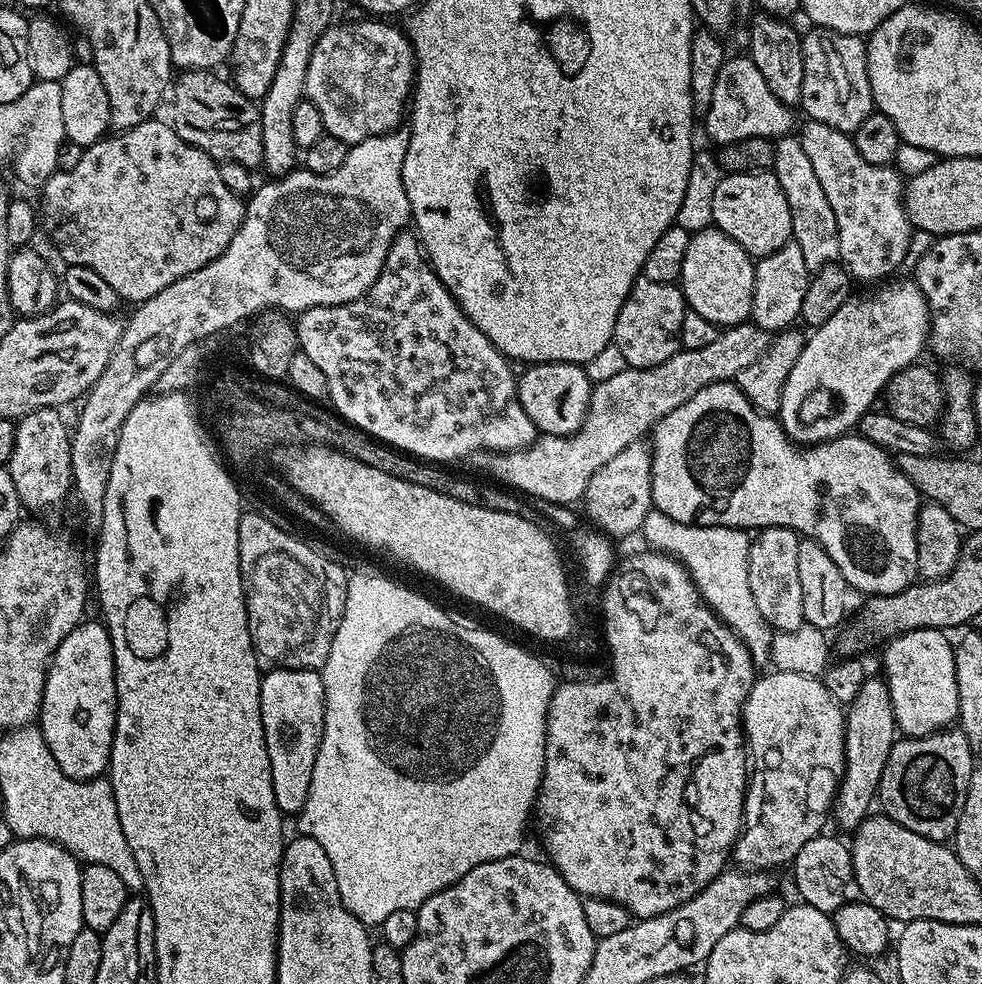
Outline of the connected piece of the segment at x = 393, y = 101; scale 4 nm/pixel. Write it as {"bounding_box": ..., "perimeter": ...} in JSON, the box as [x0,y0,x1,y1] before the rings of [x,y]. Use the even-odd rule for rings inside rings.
{"bounding_box":[304,18,416,146],"perimeter":[[[360,18],[357,24],[333,23],[318,38],[310,58],[310,70],[306,74],[304,87],[307,99],[318,106],[327,135],[342,138],[349,146],[362,142],[371,136],[381,136],[394,132],[401,127],[410,97],[414,91],[416,79],[416,54],[412,51],[412,42],[403,31],[395,28],[395,23],[380,18]]]}

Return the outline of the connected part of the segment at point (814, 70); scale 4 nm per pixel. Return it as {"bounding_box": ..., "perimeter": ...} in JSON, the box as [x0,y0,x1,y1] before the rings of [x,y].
{"bounding_box":[799,27,874,134],"perimeter":[[[813,27],[811,31],[808,33],[805,31],[802,36],[804,73],[802,74],[802,98],[799,107],[804,108],[806,114],[804,116],[809,121],[825,123],[826,126],[836,131],[851,134],[858,126],[862,126],[862,122],[874,110],[868,77],[868,50],[865,41],[859,36],[847,36],[829,28]]]}

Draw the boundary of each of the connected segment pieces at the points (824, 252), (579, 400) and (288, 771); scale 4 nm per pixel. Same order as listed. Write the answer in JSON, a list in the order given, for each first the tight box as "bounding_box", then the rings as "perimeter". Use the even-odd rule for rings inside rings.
[{"bounding_box":[774,135,841,274],"perimeter":[[[799,135],[781,136],[775,141],[774,166],[778,186],[782,186],[782,194],[786,194],[786,202],[790,205],[790,222],[792,223],[792,240],[802,250],[809,273],[815,274],[826,264],[835,264],[841,259],[837,219],[830,208],[822,185],[814,174],[813,163],[805,151]]]},{"bounding_box":[516,364,594,436],"perimeter":[[[533,364],[519,373],[516,382],[518,402],[537,433],[545,436],[573,436],[583,426],[594,383],[579,364]]]},{"bounding_box":[260,668,324,814],"perimeter":[[[275,668],[273,672],[264,672],[260,678],[260,713],[262,714],[262,730],[266,738],[266,754],[270,754],[270,770],[274,778],[274,802],[278,802],[281,813],[298,814],[302,810],[302,806],[306,806],[306,794],[310,794],[310,778],[314,770],[314,762],[318,754],[318,746],[322,742],[322,734],[324,733],[324,677],[319,671],[309,670],[286,670],[285,668]]]}]

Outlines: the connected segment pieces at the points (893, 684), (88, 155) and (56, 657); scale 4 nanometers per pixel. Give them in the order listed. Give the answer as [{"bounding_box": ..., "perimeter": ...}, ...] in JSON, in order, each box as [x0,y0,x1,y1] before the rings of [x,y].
[{"bounding_box":[883,628,958,737],"perimeter":[[[938,628],[910,630],[883,645],[884,672],[890,702],[894,702],[897,729],[905,737],[929,736],[957,723],[958,685],[955,682],[955,654],[949,633]]]},{"bounding_box":[42,118,246,302],"perimeter":[[[159,118],[143,120],[138,126],[117,131],[112,135],[99,140],[96,144],[91,144],[89,148],[83,149],[79,153],[80,157],[77,158],[76,165],[73,168],[61,167],[45,182],[42,189],[42,195],[44,195],[42,228],[43,231],[44,228],[48,231],[48,236],[52,239],[53,246],[60,251],[60,256],[64,259],[65,265],[90,266],[90,270],[95,270],[100,277],[106,278],[106,282],[110,282],[110,286],[114,286],[114,290],[118,290],[121,301],[139,302],[149,300],[160,290],[166,290],[166,286],[178,282],[178,278],[186,278],[190,274],[194,274],[194,270],[202,270],[202,266],[217,260],[226,250],[226,246],[230,246],[234,234],[238,234],[238,230],[244,221],[246,204],[241,197],[227,189],[226,182],[222,182],[220,164],[212,157],[207,156],[201,148],[196,148],[193,144],[185,142],[176,133],[176,129],[171,123],[165,122],[163,124]]]},{"bounding_box":[38,622,116,780],"perimeter":[[[82,622],[66,638],[48,663],[38,726],[54,754],[54,762],[75,780],[94,780],[109,771],[116,729],[116,667],[112,639],[103,623]]]}]

